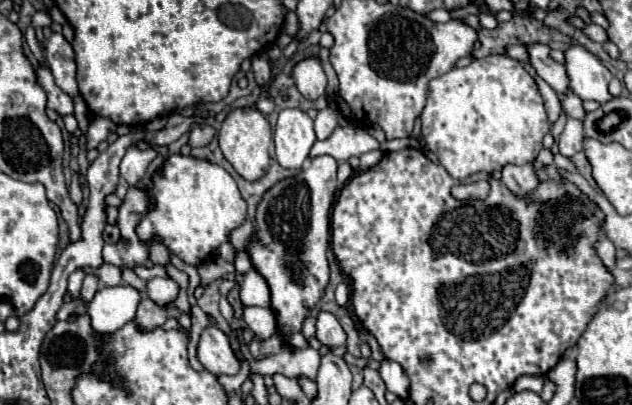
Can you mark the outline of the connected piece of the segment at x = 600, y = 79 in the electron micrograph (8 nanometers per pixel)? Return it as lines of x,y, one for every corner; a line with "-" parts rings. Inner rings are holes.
569,47
565,51
565,57
573,93
577,93
581,99
593,99
599,103
613,99
613,95
609,93
609,81
613,75
593,53
583,47

